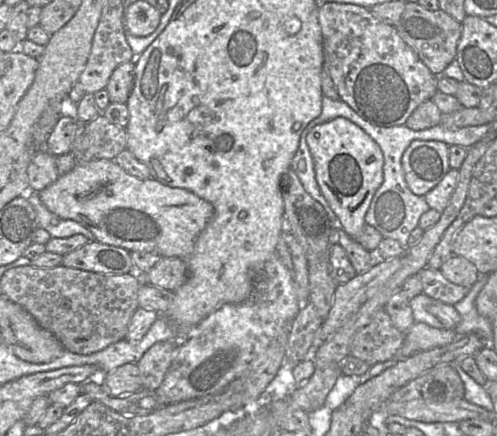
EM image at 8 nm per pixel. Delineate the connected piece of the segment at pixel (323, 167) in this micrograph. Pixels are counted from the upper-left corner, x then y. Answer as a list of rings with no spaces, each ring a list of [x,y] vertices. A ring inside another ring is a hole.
[[[337,117],[316,125],[308,131],[306,142],[314,162],[316,180],[323,196],[340,220],[345,232],[358,241],[366,224],[365,216],[370,203],[384,181],[384,156],[381,148],[361,127],[344,117]]]

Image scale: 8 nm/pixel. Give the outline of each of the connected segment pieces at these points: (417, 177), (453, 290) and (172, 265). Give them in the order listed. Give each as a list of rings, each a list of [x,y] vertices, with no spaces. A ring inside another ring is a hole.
[[[414,140],[403,153],[402,165],[410,190],[425,196],[449,172],[449,146],[441,141]]]
[[[426,267],[420,272],[423,285],[423,293],[436,301],[455,305],[461,301],[470,288],[454,284],[447,280],[442,272]]]
[[[161,257],[148,272],[141,276],[145,283],[175,292],[188,278],[188,267],[182,258]]]

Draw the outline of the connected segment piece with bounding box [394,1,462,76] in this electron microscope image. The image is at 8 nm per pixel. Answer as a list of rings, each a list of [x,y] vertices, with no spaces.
[[[405,2],[405,9],[394,27],[403,41],[417,54],[419,59],[436,76],[456,59],[457,45],[461,37],[462,25],[441,9],[430,11],[418,2]]]

